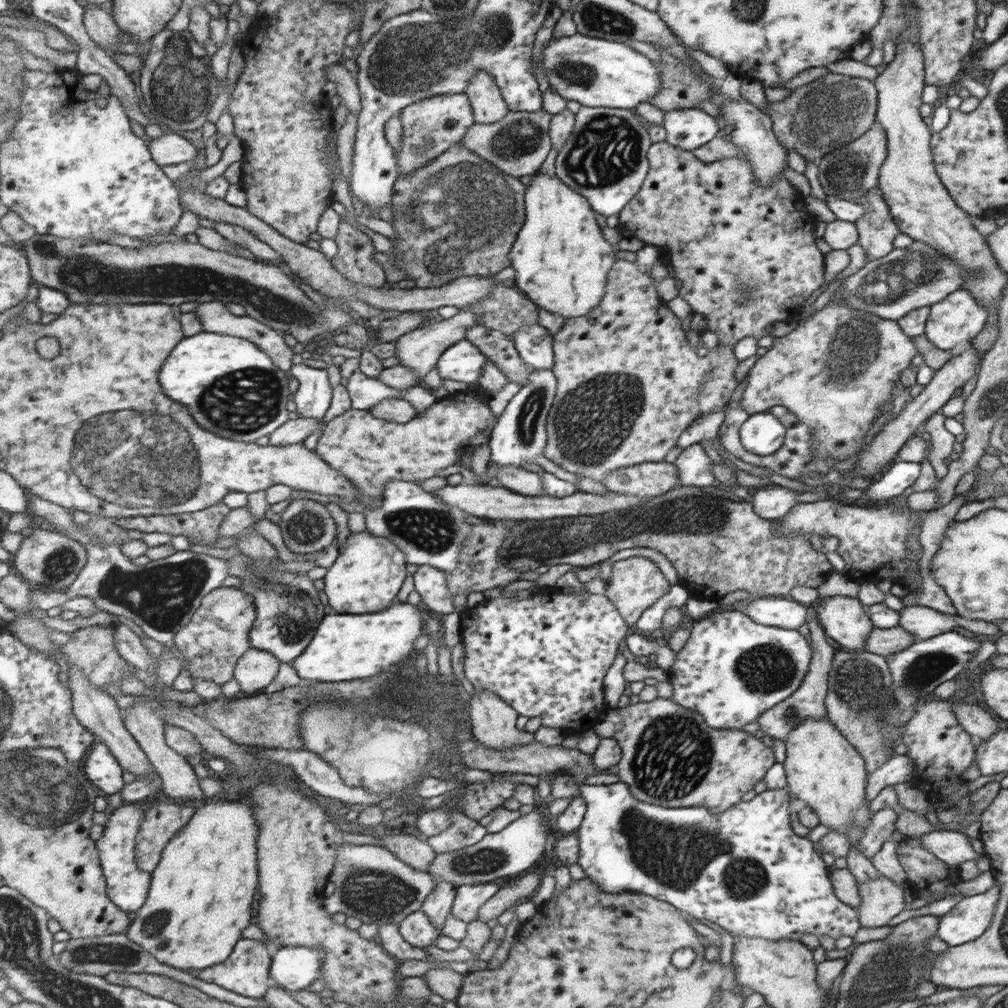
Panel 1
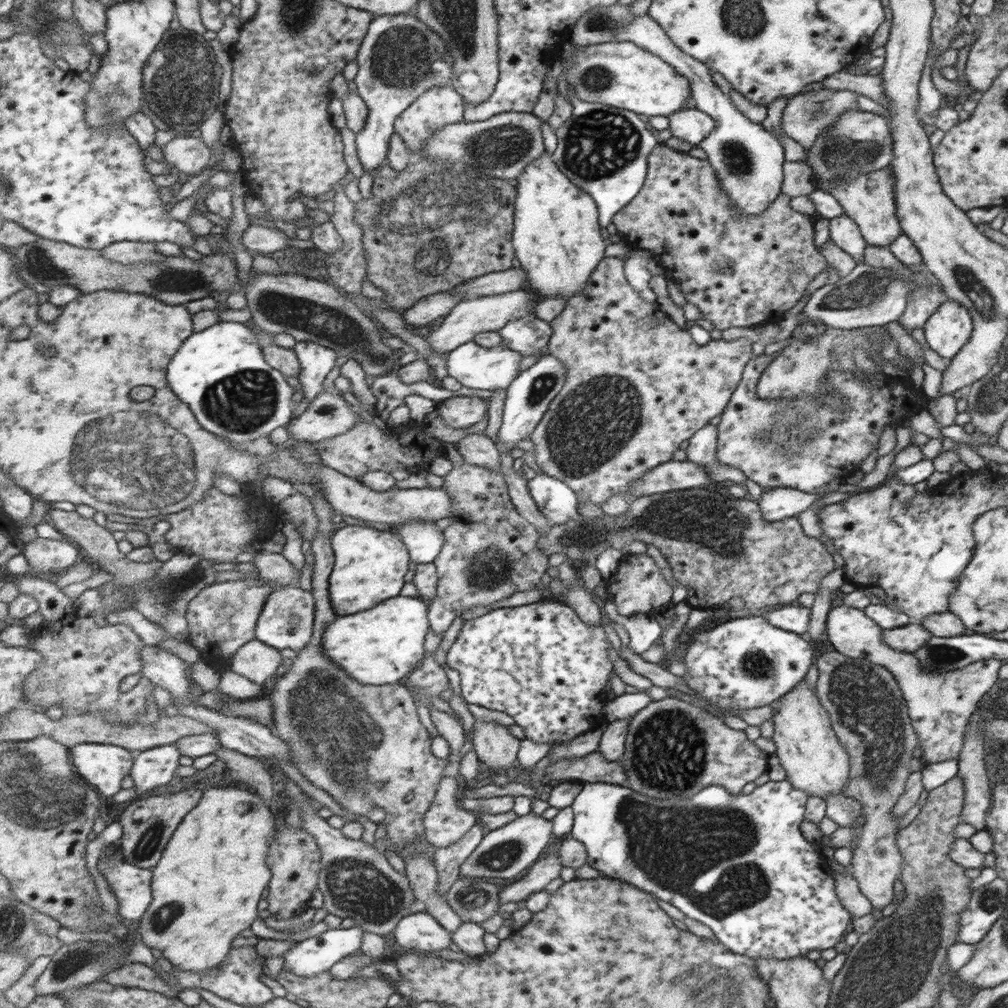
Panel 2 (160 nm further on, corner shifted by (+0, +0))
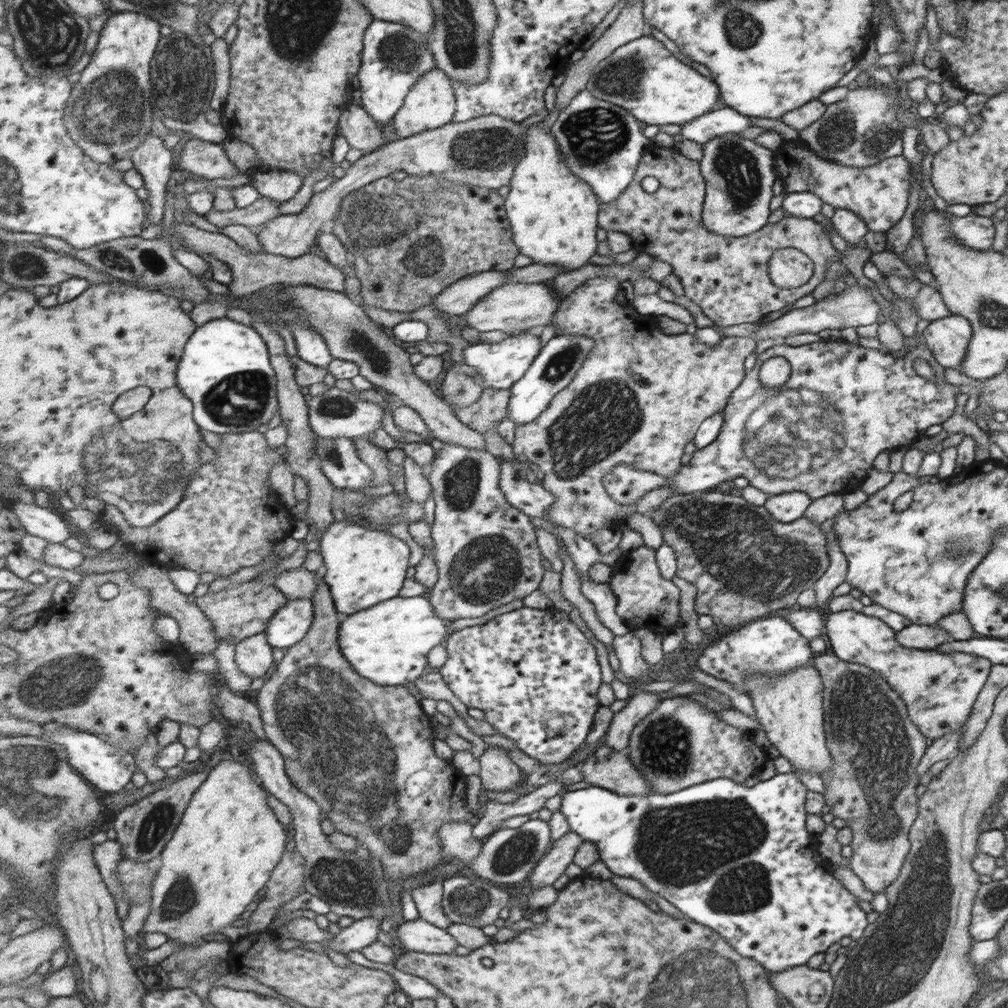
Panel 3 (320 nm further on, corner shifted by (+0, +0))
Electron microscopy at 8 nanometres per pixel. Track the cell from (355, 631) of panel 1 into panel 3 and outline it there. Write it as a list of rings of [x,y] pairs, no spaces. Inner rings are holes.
[[[397,596],[348,616],[343,617],[340,627],[342,653],[359,674],[381,686],[419,681],[429,670],[427,654],[435,646],[447,642],[452,635],[451,621],[440,617],[430,599],[423,596]]]

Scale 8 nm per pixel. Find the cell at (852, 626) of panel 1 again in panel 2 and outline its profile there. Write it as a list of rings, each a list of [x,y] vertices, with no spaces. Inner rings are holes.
[[[838,605],[827,613],[825,632],[833,650],[847,658],[866,659],[871,664],[887,668],[906,699],[910,723],[919,740],[923,762],[957,760],[963,742],[966,741],[966,726],[973,716],[976,705],[983,694],[996,686],[1002,662],[995,659],[973,662],[959,670],[945,674],[925,672],[913,653],[893,650],[883,642],[882,628],[865,611],[855,607]]]

